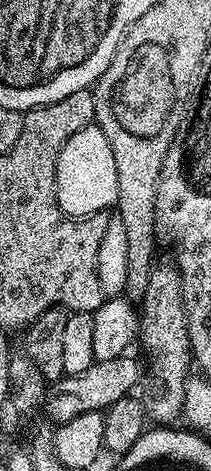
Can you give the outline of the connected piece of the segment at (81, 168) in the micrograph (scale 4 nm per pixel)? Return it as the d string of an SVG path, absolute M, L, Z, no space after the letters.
M96 124L84 126L64 142L56 161L56 202L71 218L104 213L114 207L118 196L118 173L110 141Z

